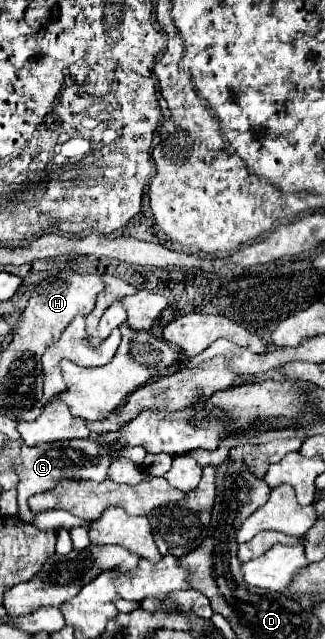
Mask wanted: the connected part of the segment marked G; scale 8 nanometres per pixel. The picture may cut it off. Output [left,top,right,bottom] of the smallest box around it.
[16,440,146,506]

